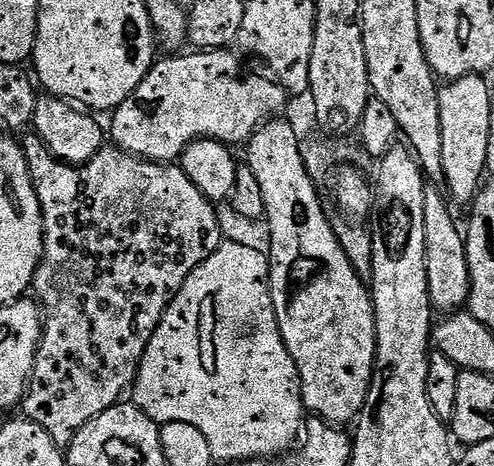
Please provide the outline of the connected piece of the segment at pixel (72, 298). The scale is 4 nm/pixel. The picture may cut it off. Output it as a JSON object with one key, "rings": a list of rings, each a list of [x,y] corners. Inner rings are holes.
{"rings":[[[103,147],[91,158],[87,164],[78,166],[60,161],[48,151],[42,153],[28,153],[28,166],[32,182],[36,188],[36,194],[40,200],[40,210],[44,216],[44,252],[40,259],[40,266],[36,268],[34,278],[35,296],[42,306],[44,319],[44,334],[40,336],[40,347],[36,356],[36,366],[32,372],[32,380],[28,383],[28,391],[22,402],[23,416],[32,421],[38,427],[46,431],[54,439],[54,443],[66,447],[74,439],[74,435],[90,419],[102,415],[110,407],[114,407],[136,384],[136,374],[140,372],[140,360],[148,350],[150,339],[158,327],[158,323],[164,317],[166,307],[178,295],[182,283],[222,243],[220,237],[220,217],[216,214],[217,206],[208,200],[202,191],[185,175],[184,170],[176,163],[161,163],[158,161],[146,161],[127,153],[119,147]]]}

